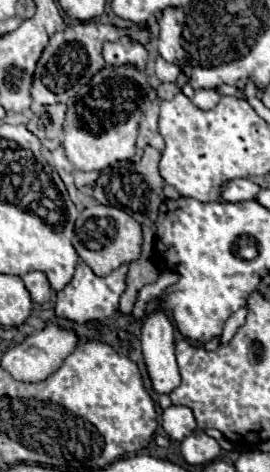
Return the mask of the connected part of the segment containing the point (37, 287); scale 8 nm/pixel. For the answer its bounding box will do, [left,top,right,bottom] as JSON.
[22,272,52,304]

